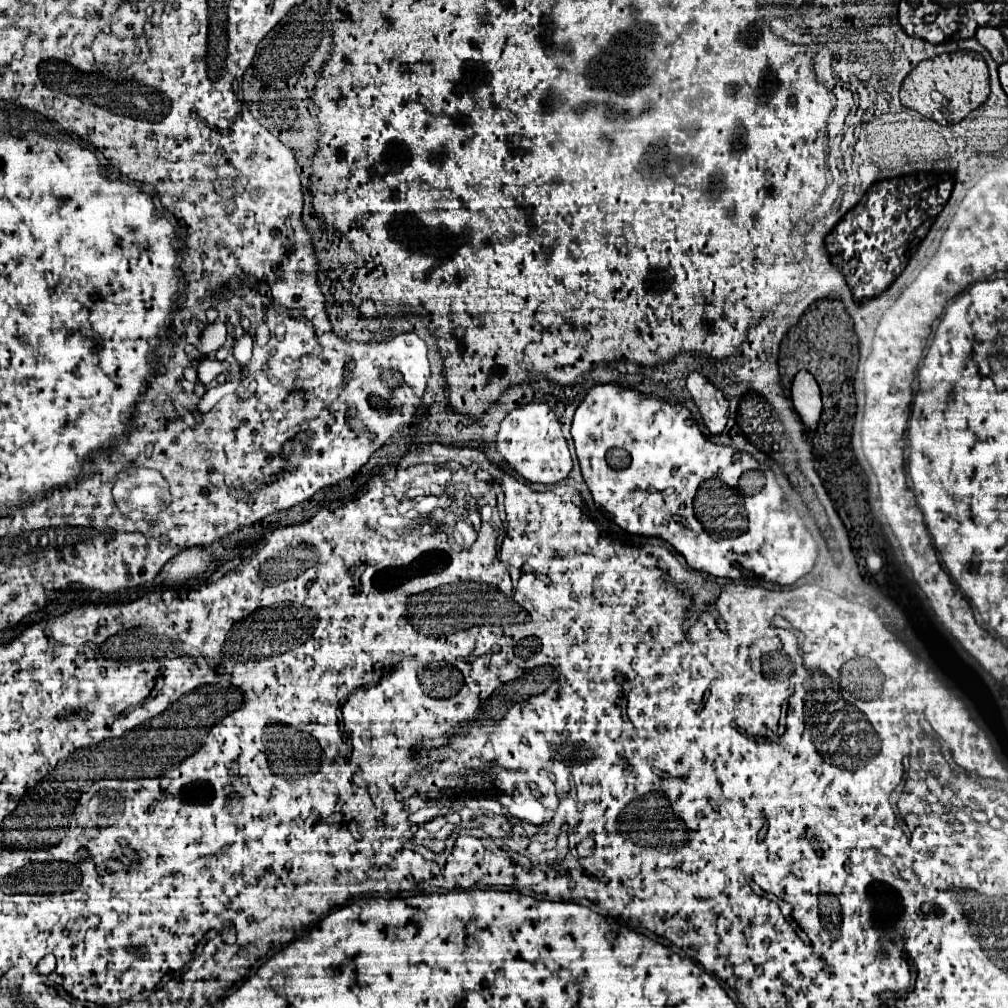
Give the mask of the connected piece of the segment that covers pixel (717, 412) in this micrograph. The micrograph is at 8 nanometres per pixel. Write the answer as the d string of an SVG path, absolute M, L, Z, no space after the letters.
M699 373L689 375L687 389L689 389L691 399L699 407L703 423L709 429L709 433L719 435L725 429L727 411L729 411L729 403L723 397L723 393L715 389L711 383L707 383L707 379Z

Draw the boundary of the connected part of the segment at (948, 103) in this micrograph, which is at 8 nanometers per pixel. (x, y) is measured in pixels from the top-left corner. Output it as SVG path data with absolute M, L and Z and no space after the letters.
M955 51L921 61L901 85L901 103L939 125L955 125L989 97L989 71L975 51Z

